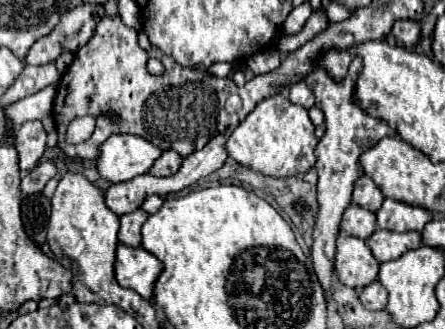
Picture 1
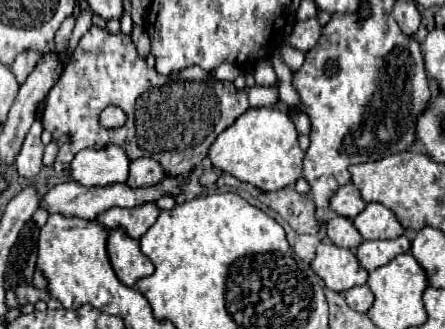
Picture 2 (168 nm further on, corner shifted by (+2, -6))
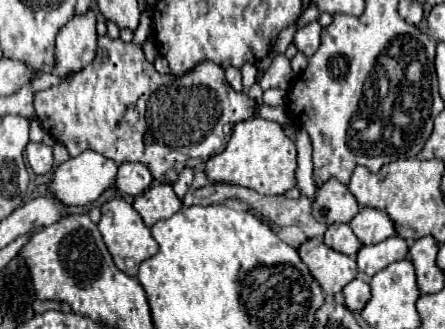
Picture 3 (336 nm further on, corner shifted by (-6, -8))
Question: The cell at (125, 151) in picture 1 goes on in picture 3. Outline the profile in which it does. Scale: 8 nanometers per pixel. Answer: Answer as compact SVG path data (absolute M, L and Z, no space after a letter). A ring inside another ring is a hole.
M86 150L80 156L74 156L54 168L48 192L66 206L86 206L94 202L106 188L110 188L114 178L116 178L116 164L112 164L112 160L108 160L106 156L100 156L98 152Z

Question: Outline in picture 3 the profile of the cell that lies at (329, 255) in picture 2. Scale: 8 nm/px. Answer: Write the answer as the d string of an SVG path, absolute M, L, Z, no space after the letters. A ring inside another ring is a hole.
M308 238L302 242L298 254L326 294L340 292L358 276L356 260L328 248L320 238Z

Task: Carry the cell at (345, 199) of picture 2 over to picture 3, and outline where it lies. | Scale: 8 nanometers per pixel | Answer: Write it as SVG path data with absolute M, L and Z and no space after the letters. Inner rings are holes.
M328 178L316 190L318 196L312 198L312 216L318 222L350 222L360 210L356 198L348 192L348 186L340 184L336 178Z

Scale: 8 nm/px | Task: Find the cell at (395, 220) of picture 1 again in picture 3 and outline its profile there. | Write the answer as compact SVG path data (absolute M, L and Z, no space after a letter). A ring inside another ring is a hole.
M360 208L360 212L348 224L362 244L378 244L394 234L390 216L376 208Z

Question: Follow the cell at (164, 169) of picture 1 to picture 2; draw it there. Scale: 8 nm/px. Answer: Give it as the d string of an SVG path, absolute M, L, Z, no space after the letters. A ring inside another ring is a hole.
M138 158L130 166L130 176L128 176L128 186L138 188L138 186L150 186L160 182L166 176L164 168L154 160L154 158Z

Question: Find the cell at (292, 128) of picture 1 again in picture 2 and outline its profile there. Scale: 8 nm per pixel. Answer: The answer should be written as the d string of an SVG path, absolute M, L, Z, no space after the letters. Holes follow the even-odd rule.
M250 108L228 130L224 130L208 152L212 164L234 178L264 192L292 186L302 176L304 150L298 144L298 130L288 112L278 108Z

